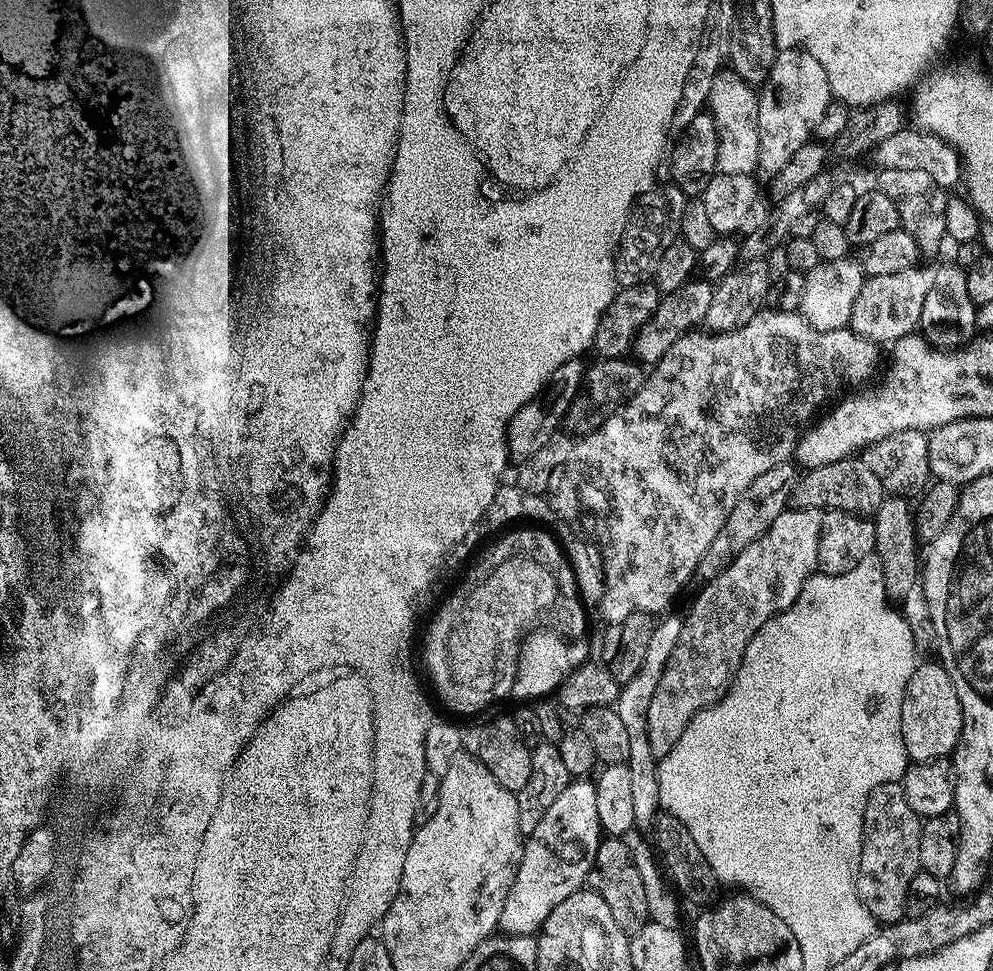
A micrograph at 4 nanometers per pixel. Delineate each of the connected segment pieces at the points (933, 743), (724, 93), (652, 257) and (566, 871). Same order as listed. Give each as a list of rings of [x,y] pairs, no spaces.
[[[939,659],[917,663],[910,674],[902,702],[904,749],[913,761],[944,758],[955,749],[964,725],[964,715],[954,690],[954,682]]]
[[[721,70],[714,78],[708,94],[707,115],[716,127],[718,152],[717,173],[753,175],[760,168],[758,154],[758,92],[733,70]]]
[[[654,186],[642,194],[635,202],[635,207],[628,214],[628,225],[620,236],[618,251],[614,256],[614,271],[621,285],[643,284],[656,275],[658,258],[680,236],[680,223],[686,197],[684,191],[675,186],[660,188]]]
[[[573,779],[566,786],[566,790],[562,790],[562,794],[558,794],[558,798],[554,798],[554,806],[543,809],[539,815],[540,821],[533,826],[532,837],[530,835],[527,837],[524,856],[520,860],[516,877],[502,906],[498,928],[508,938],[539,933],[550,910],[554,910],[554,906],[558,906],[558,902],[570,898],[570,894],[574,894],[583,885],[580,883],[583,880],[585,883],[589,879],[602,843],[602,829],[596,813],[596,790],[591,783],[588,785],[584,780]]]

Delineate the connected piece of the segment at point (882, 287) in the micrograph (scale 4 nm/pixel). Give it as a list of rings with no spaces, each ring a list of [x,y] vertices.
[[[911,271],[868,276],[854,298],[854,308],[848,319],[851,331],[866,338],[876,346],[891,345],[903,336],[915,333],[921,327],[920,315],[925,293],[920,292],[920,284],[912,277]]]

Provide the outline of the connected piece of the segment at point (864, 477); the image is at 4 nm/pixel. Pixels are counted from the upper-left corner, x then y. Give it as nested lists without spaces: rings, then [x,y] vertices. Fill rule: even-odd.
[[[862,458],[830,462],[828,465],[807,469],[803,474],[805,476],[801,480],[799,477],[791,485],[791,503],[800,510],[848,512],[851,516],[872,518],[886,499],[882,482],[878,482],[878,474],[874,474],[874,470],[870,470]]]

